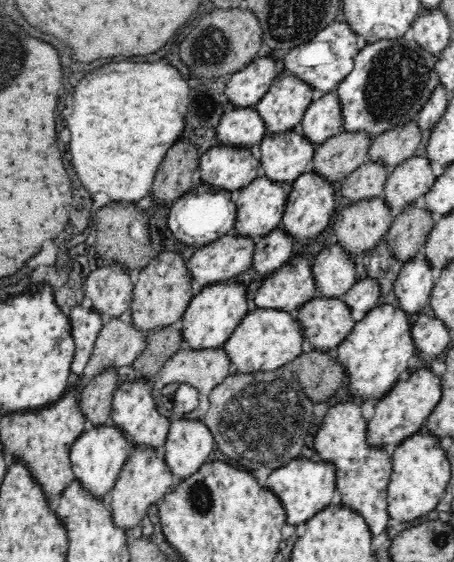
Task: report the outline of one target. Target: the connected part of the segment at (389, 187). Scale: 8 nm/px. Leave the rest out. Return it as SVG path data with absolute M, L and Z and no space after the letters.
M414 155L398 165L388 175L382 196L393 220L417 198L424 196L435 180L430 161L425 156Z

